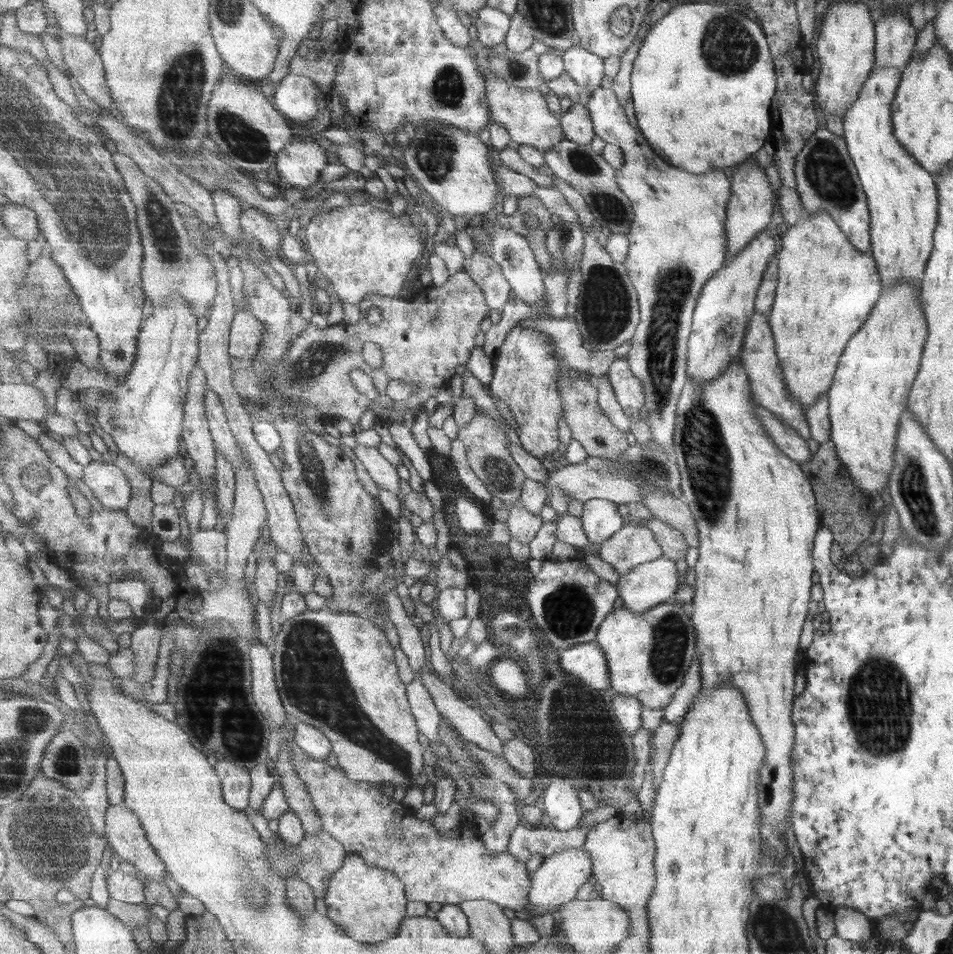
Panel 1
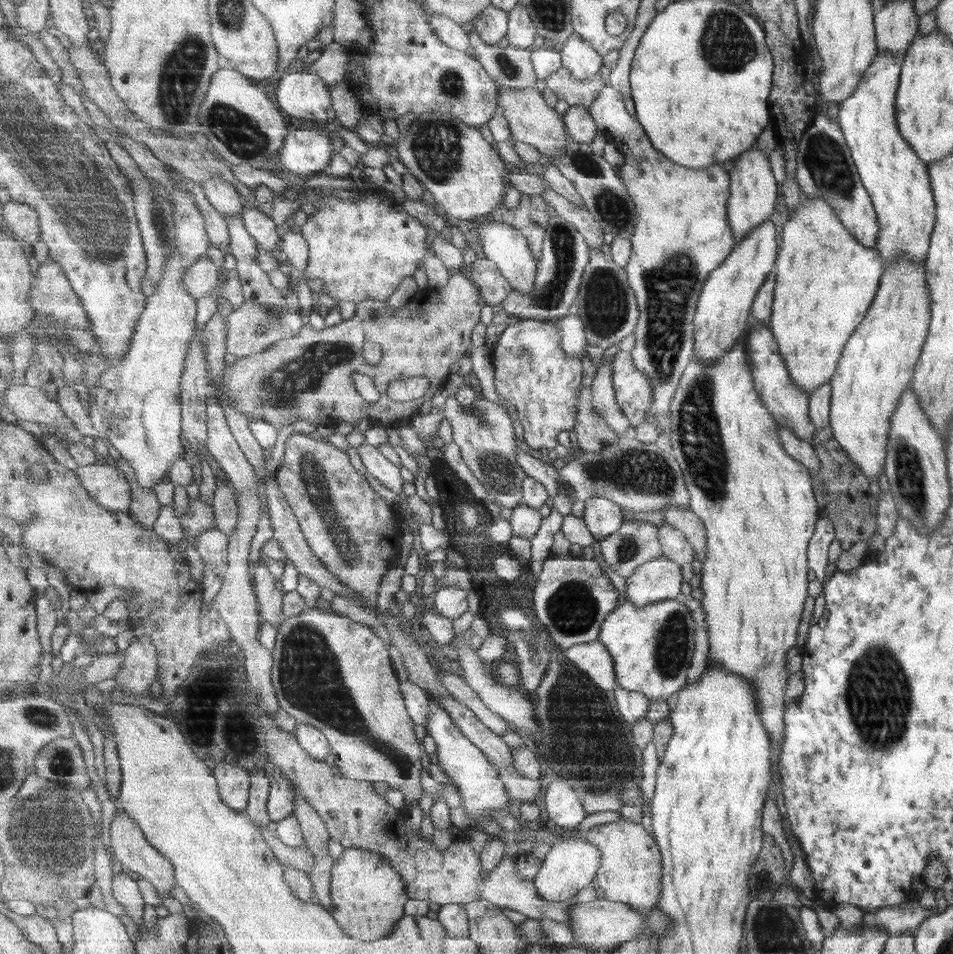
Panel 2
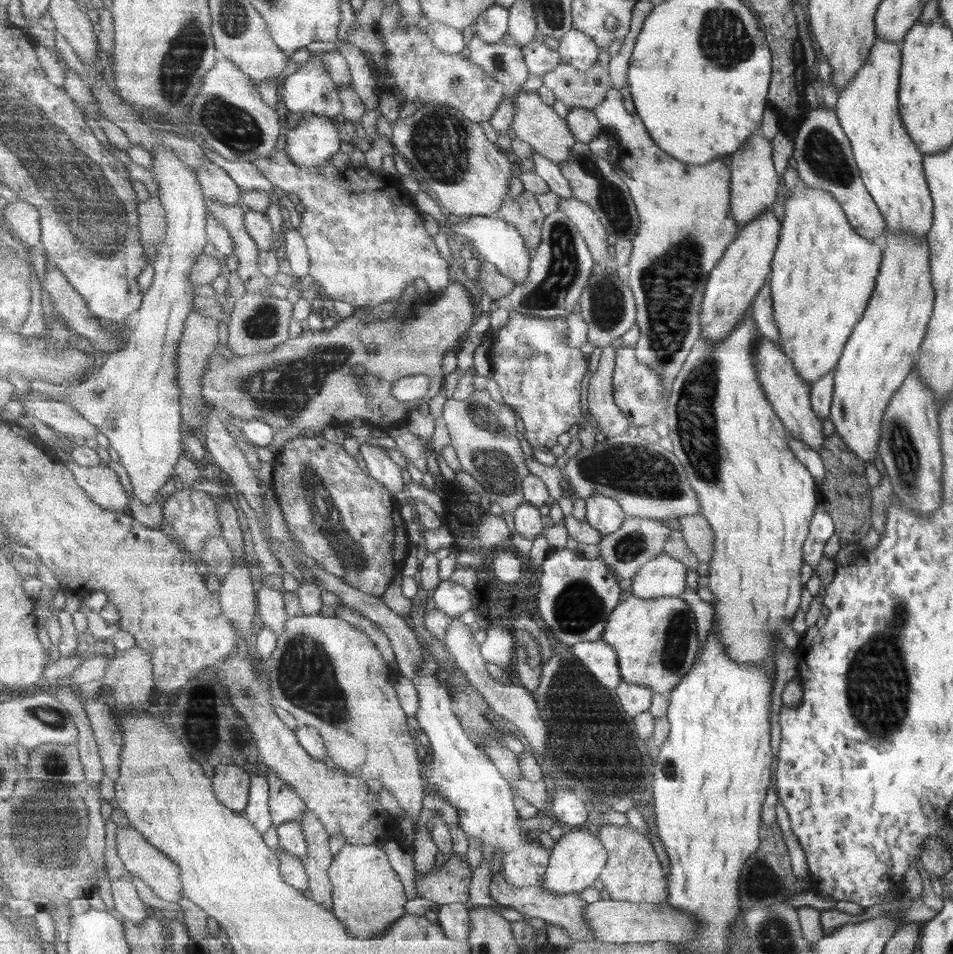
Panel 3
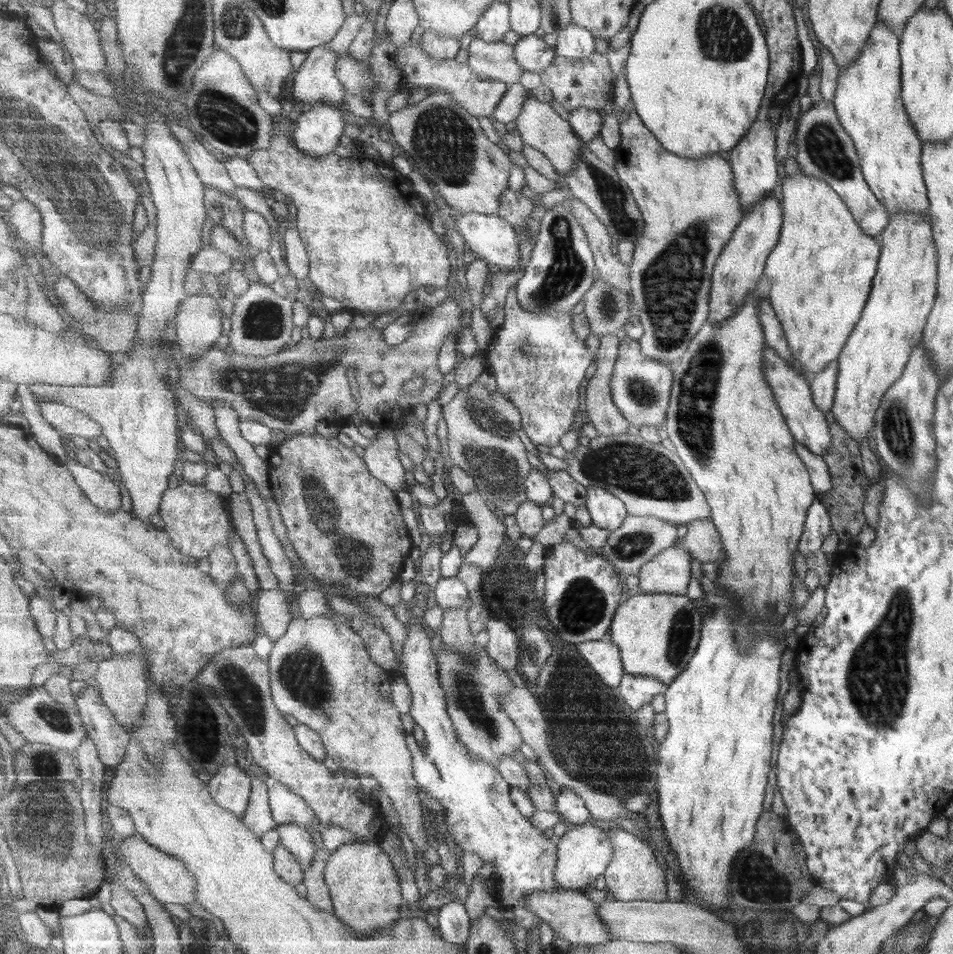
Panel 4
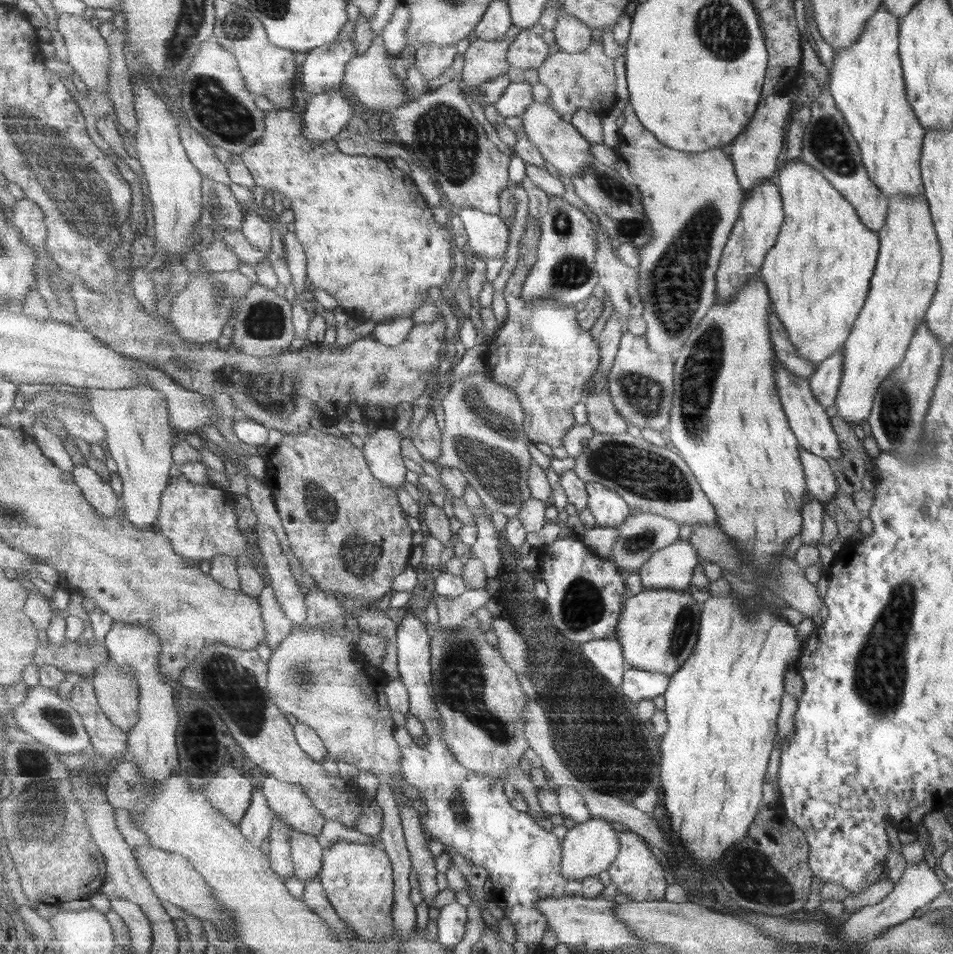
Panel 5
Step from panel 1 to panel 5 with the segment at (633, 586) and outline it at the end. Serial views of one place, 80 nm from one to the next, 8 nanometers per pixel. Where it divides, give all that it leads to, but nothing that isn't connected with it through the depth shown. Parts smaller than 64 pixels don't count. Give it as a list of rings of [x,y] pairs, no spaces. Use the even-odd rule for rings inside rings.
[[[690,540],[678,541],[662,548],[641,567],[644,589],[667,588],[688,591],[695,566],[702,562],[698,549]]]

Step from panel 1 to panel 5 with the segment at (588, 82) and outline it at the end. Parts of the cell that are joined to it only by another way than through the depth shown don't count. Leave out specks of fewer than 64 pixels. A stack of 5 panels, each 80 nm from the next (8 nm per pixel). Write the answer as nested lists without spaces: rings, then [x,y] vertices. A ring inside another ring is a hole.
[[[562,9],[562,15],[554,30],[558,48],[571,54],[585,52],[592,45],[593,32],[591,30],[592,28],[579,20],[579,17]]]

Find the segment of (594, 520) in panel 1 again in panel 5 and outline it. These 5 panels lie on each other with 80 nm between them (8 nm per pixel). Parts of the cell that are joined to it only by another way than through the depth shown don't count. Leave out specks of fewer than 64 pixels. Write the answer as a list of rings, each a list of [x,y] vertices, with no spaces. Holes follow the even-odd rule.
[[[598,482],[586,483],[590,494],[588,508],[596,516],[599,527],[618,528],[631,514],[628,502],[614,489]]]

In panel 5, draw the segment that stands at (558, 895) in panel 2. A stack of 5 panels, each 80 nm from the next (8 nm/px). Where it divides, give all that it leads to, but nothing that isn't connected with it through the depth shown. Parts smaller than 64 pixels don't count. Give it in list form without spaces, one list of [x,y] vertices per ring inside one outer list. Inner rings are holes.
[[[591,818],[581,825],[569,824],[568,831],[562,841],[563,877],[569,881],[581,881],[587,877],[598,876],[618,858],[620,848],[619,832],[605,819]]]

